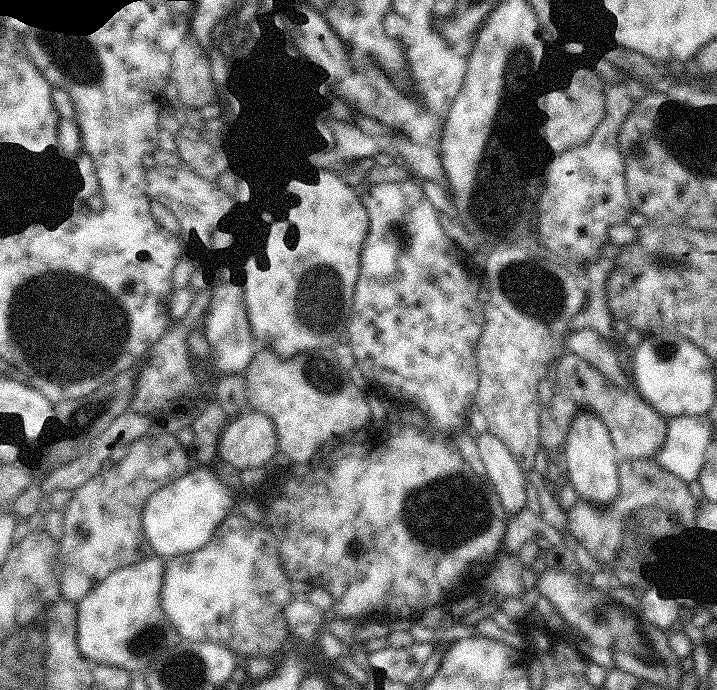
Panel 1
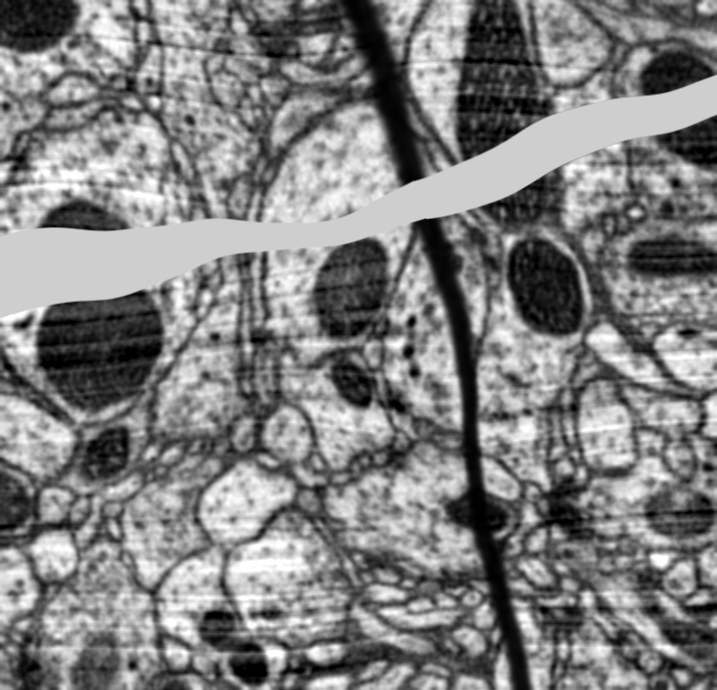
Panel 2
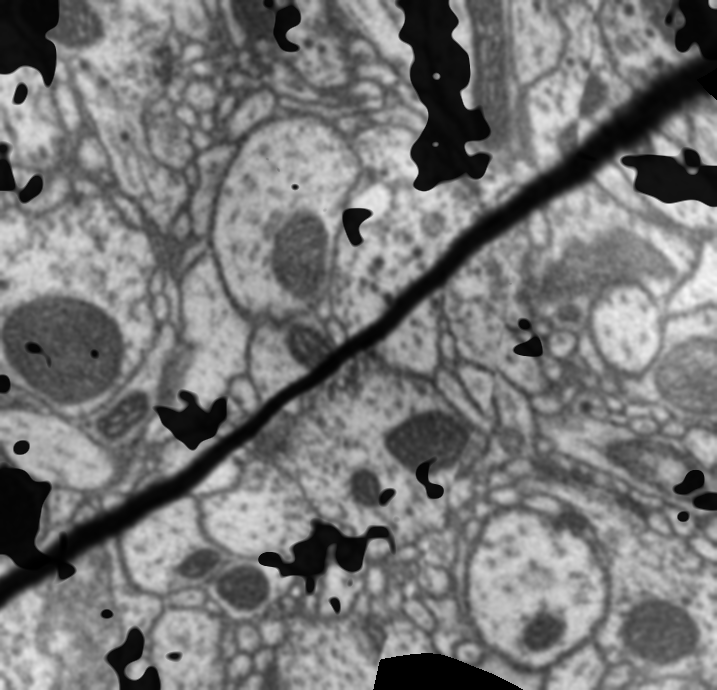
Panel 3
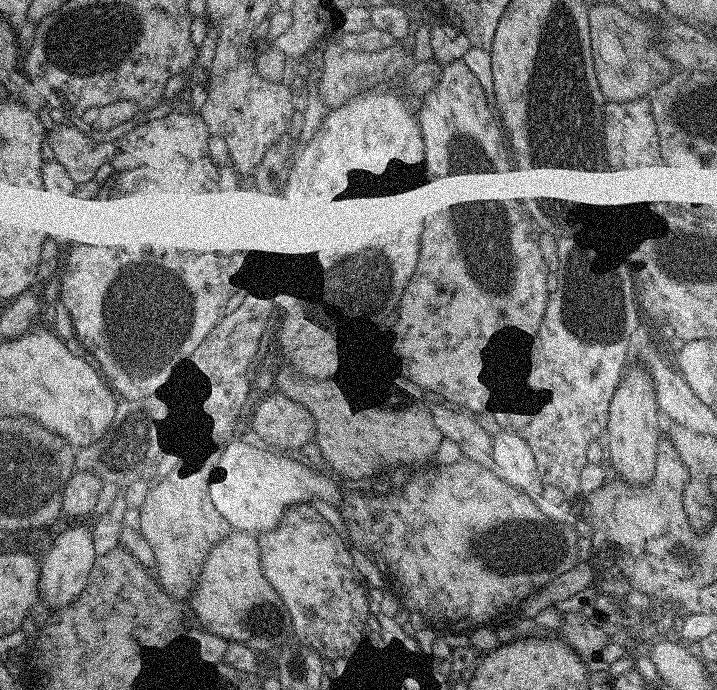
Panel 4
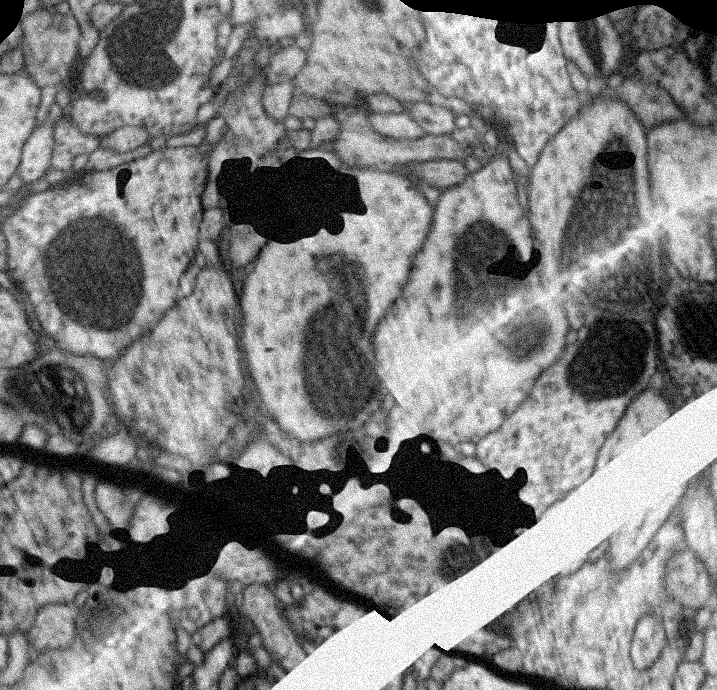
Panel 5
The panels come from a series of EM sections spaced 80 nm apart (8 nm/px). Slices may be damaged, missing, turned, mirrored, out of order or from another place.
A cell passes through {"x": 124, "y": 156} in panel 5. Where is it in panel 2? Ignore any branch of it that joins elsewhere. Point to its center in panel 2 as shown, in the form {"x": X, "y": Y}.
{"x": 59, "y": 119}

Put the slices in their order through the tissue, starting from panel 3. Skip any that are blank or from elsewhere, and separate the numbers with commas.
3, 1, 2, 4, 5

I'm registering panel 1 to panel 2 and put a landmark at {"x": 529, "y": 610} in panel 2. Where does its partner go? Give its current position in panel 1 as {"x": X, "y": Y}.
{"x": 513, "y": 642}

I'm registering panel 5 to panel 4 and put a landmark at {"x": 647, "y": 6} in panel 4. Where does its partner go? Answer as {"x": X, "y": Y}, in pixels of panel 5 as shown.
{"x": 715, "y": 128}

